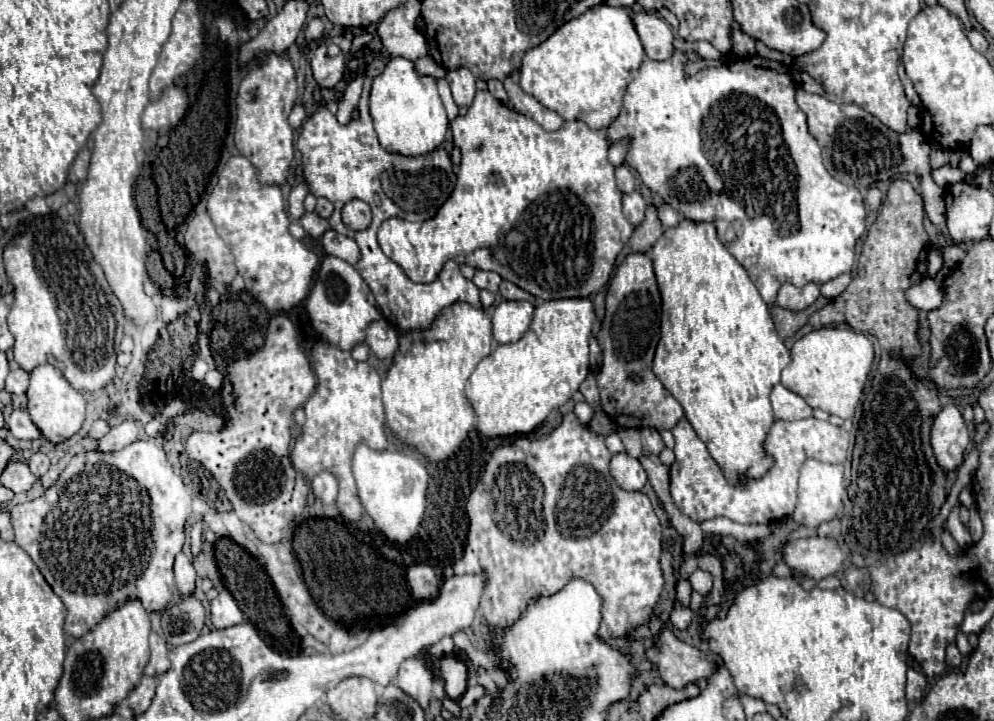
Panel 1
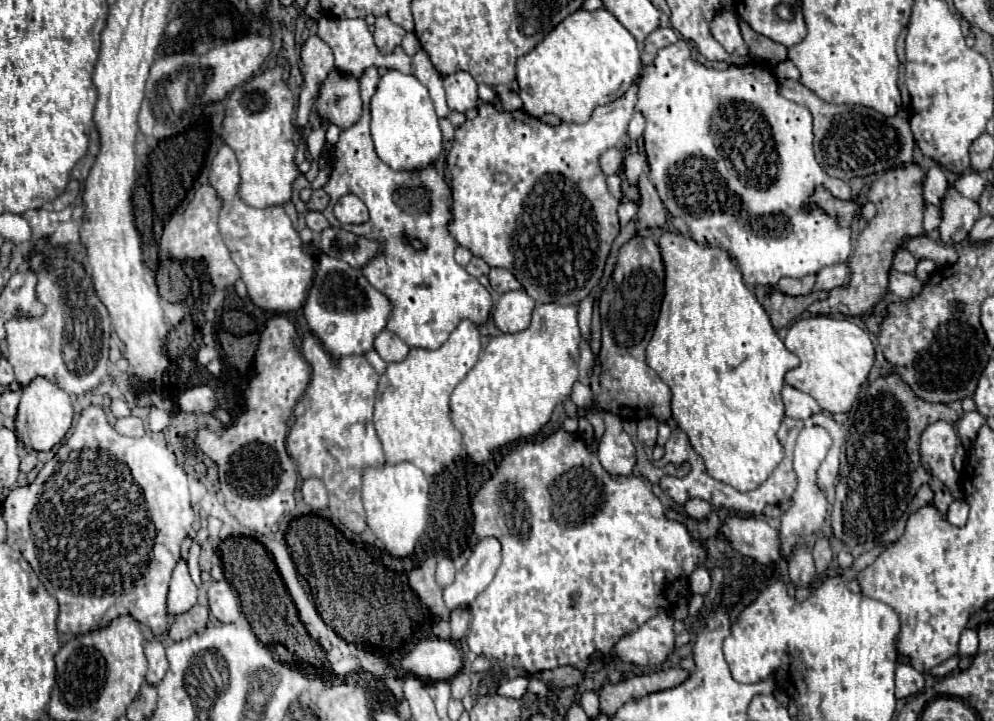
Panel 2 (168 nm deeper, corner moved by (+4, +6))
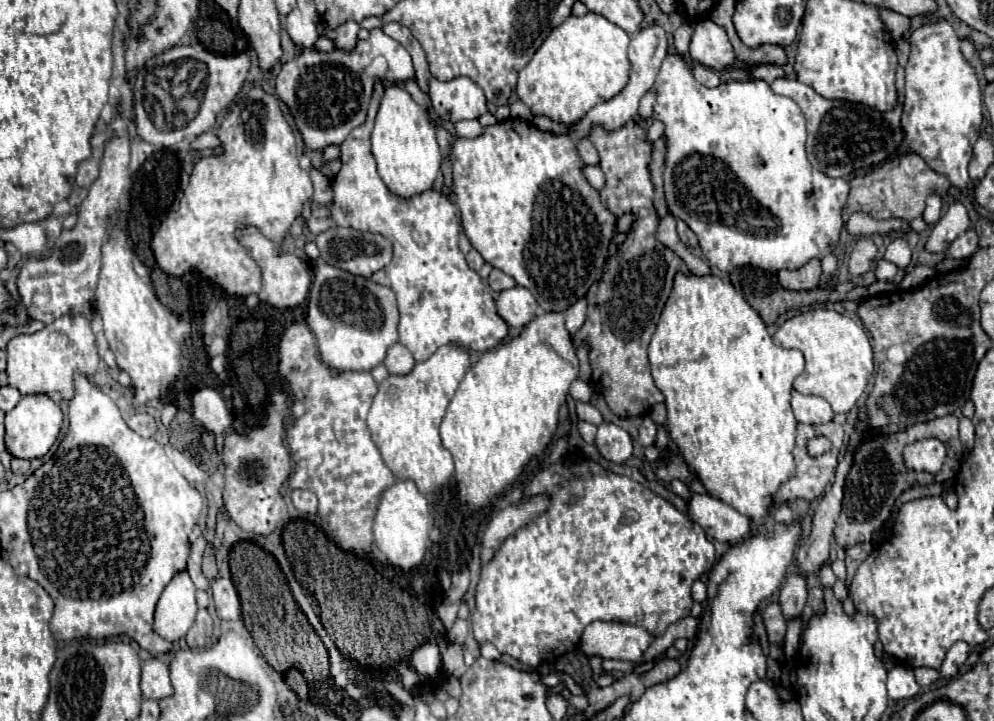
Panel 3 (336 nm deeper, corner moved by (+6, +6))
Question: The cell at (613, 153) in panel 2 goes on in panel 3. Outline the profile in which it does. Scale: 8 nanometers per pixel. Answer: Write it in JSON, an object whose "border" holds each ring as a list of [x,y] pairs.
{"border":[[[588,138],[578,140],[576,148],[578,148],[578,154],[580,154],[580,158],[584,160],[584,164],[594,164],[594,166],[598,164],[598,154],[596,154],[596,148],[592,146],[592,142],[590,142]]]}

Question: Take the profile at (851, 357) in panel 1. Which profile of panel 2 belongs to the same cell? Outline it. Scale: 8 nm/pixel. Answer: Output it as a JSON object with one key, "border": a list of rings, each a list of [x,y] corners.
{"border":[[[810,316],[804,320],[798,320],[786,334],[784,344],[790,352],[794,352],[800,358],[800,364],[786,372],[786,384],[810,394],[822,410],[836,414],[836,412],[848,412],[858,398],[860,386],[866,382],[868,372],[874,364],[874,346],[872,346],[871,334],[860,324],[852,319],[834,316]]]}

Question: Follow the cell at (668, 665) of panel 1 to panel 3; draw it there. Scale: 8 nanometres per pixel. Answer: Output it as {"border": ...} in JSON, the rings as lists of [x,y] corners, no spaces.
{"border":[[[592,622],[580,636],[580,650],[586,656],[638,662],[652,642],[648,630],[618,622]]]}

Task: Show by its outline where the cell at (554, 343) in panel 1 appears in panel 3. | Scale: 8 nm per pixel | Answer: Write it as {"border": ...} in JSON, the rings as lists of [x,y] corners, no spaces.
{"border":[[[560,312],[536,316],[518,336],[484,352],[479,359],[466,370],[440,426],[442,446],[452,454],[456,466],[458,500],[466,516],[488,508],[502,492],[510,490],[524,468],[546,450],[558,428],[558,408],[564,404],[570,384],[578,378],[578,358]]]}

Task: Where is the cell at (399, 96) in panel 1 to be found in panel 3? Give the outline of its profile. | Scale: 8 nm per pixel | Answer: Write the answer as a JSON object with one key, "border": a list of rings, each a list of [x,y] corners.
{"border":[[[394,84],[384,92],[372,130],[372,154],[378,164],[378,174],[390,194],[398,198],[414,198],[434,186],[442,160],[436,134],[422,108],[400,84]]]}

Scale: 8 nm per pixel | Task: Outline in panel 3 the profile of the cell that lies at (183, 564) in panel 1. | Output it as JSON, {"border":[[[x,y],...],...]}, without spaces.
{"border":[[[186,572],[176,574],[172,582],[164,588],[156,612],[154,612],[154,632],[166,640],[178,642],[186,636],[188,628],[196,618],[196,586]]]}

